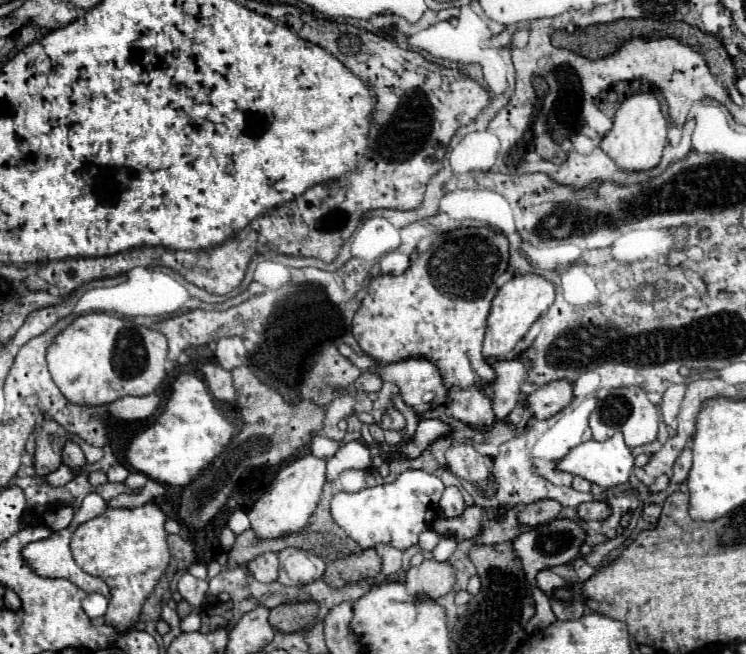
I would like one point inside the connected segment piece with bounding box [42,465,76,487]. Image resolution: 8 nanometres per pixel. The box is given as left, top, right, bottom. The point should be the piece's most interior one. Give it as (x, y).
(62, 475)

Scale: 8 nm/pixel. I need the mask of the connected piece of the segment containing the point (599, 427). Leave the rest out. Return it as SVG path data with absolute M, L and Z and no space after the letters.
M620 387L608 391L606 397L598 399L596 409L590 415L590 429L596 441L610 439L614 433L622 433L626 445L640 447L652 443L658 433L658 409L648 401L648 395L640 387Z

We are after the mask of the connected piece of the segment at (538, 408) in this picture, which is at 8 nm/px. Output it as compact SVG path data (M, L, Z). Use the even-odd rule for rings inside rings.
M566 379L546 383L530 397L526 397L526 403L534 413L534 419L548 419L558 411L566 409L572 401L574 401L574 385Z

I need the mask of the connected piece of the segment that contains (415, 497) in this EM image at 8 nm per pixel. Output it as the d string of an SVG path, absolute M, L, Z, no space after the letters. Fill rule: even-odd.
M408 469L400 473L392 483L362 489L358 493L338 493L332 499L332 517L362 549L376 547L378 543L408 549L410 545L418 543L418 535L428 529L426 521L436 517L442 491L444 483L434 473Z

